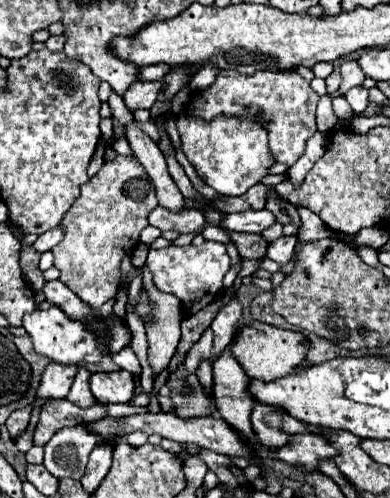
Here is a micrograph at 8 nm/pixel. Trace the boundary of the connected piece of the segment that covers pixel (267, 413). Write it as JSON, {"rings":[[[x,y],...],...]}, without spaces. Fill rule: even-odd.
{"rings":[[[260,402],[254,404],[252,428],[264,448],[278,448],[280,444],[286,444],[290,432],[306,432],[304,424],[282,412],[282,408],[272,408]]]}

